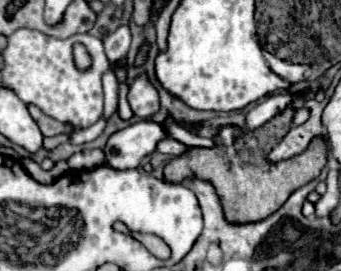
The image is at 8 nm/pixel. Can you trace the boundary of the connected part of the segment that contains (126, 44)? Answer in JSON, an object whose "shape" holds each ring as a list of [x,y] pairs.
{"shape":[[[126,24],[118,26],[108,38],[104,38],[104,48],[106,48],[106,56],[112,64],[118,58],[126,56],[128,48],[130,48],[130,28]]]}

